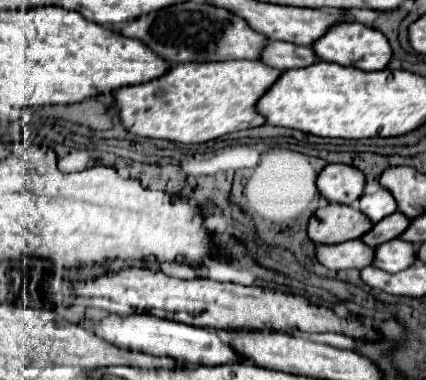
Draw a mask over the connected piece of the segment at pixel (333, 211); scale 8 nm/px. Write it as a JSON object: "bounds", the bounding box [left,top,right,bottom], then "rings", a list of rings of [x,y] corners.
{"bounds":[308,203,372,243],"rings":[[[330,203],[328,207],[316,209],[308,221],[308,237],[314,243],[342,243],[358,239],[370,231],[372,223],[358,209],[350,205]]]}

